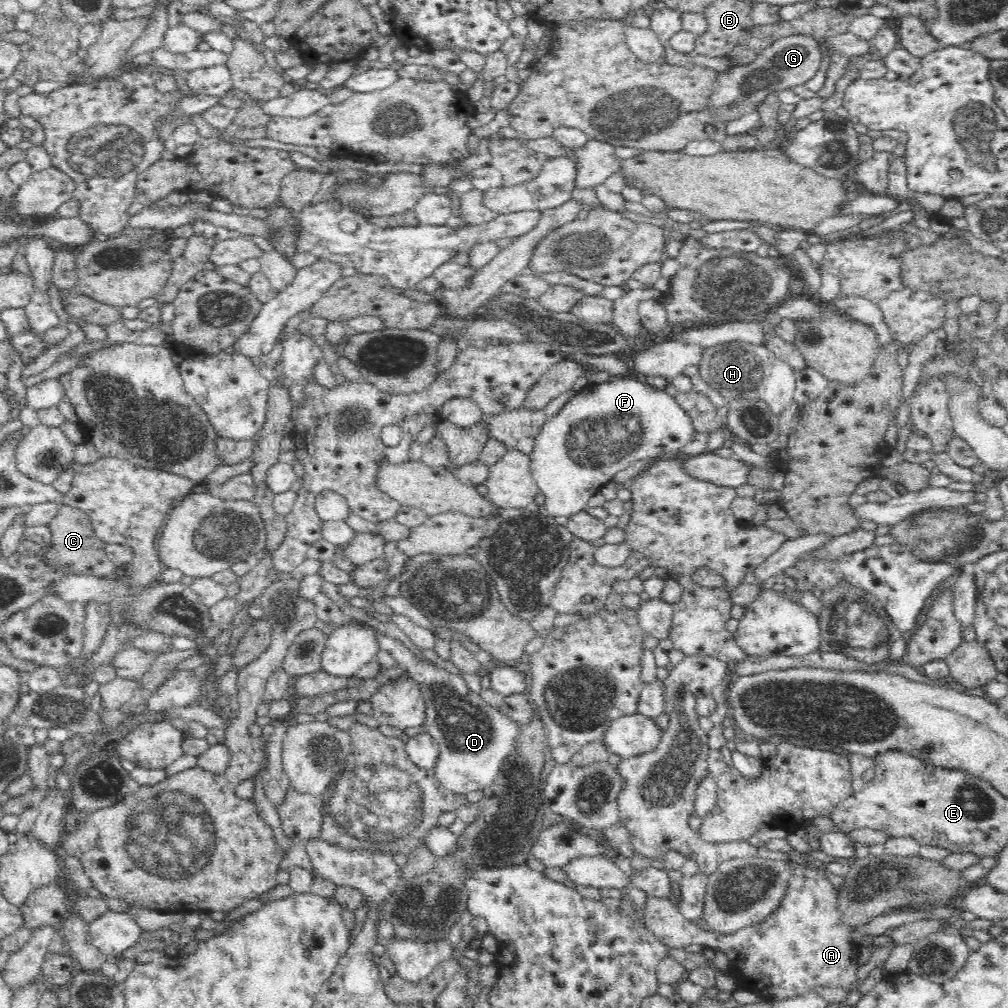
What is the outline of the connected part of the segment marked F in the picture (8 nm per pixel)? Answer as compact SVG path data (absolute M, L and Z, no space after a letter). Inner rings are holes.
M638 375L610 376L600 384L589 382L578 391L554 418L547 419L536 436L533 452L530 454L530 473L538 485L539 492L546 496L541 508L548 516L567 516L584 510L588 500L612 481L618 472L626 469L632 460L644 460L655 456L670 456L680 451L694 436L694 425L686 413L664 389L657 389L645 383ZM592 418L590 428L592 446L589 445L587 432L580 428L580 422Z

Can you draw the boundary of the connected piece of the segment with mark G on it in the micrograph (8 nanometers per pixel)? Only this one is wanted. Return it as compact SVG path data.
M791 34L775 40L750 63L736 65L719 73L714 84L714 94L710 96L710 103L714 103L714 111L718 111L718 120L724 119L729 122L757 111L757 104L763 101L771 90L779 92L804 85L818 72L824 54L822 40L810 34Z

